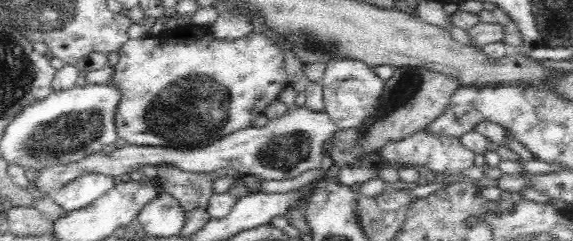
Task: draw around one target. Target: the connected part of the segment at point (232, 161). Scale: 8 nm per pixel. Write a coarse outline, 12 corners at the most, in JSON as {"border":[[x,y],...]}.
{"border":[[306,105],[206,148],[127,144],[37,172],[52,195],[79,176],[143,166],[287,180],[324,166],[335,132]]}

